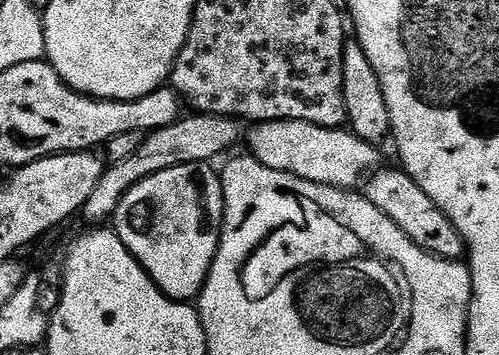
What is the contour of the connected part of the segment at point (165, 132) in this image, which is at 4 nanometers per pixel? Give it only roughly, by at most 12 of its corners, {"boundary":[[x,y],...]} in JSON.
{"boundary":[[190,113],[106,165],[83,218],[105,224],[135,184],[209,164],[242,141],[236,118]]}

